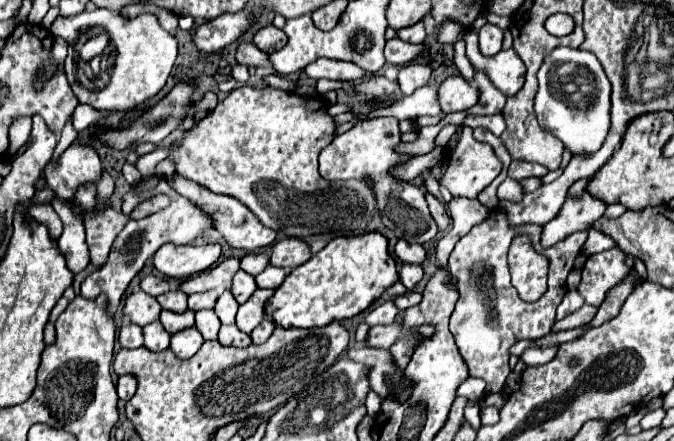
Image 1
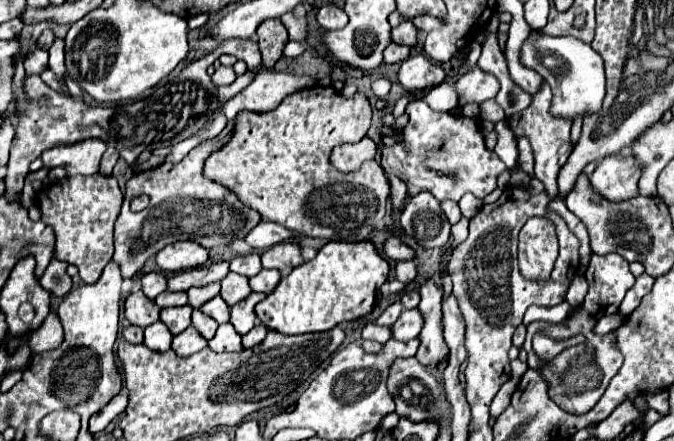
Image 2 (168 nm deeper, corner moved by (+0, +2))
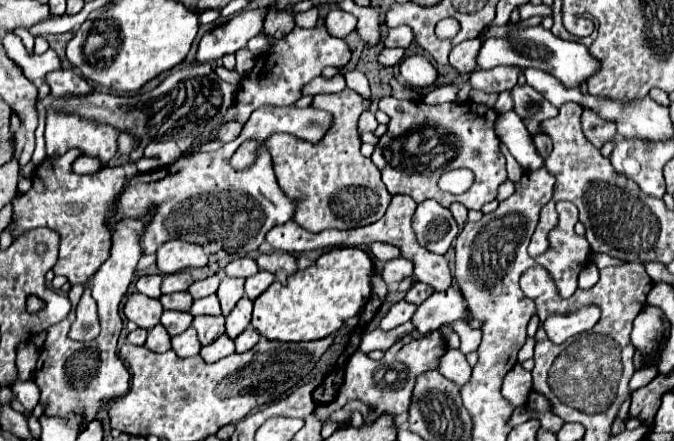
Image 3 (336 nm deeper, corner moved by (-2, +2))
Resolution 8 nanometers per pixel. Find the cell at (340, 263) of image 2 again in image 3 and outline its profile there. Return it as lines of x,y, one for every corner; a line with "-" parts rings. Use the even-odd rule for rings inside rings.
331,248
305,272
295,272
287,282
275,280
255,300
251,324
261,336
281,342
319,340
335,334
369,302
373,274
375,266
361,248

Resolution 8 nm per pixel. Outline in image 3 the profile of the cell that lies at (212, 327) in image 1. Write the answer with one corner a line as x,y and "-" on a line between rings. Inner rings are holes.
197,316
193,320
193,328
199,334
199,342
207,346
209,342
213,342
225,332
225,318
223,316

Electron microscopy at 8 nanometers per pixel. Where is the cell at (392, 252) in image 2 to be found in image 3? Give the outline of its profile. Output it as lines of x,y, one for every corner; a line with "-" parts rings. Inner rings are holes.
373,242
371,244
371,252
381,262
389,262
393,258
399,258
399,248
397,246
391,246
387,242

